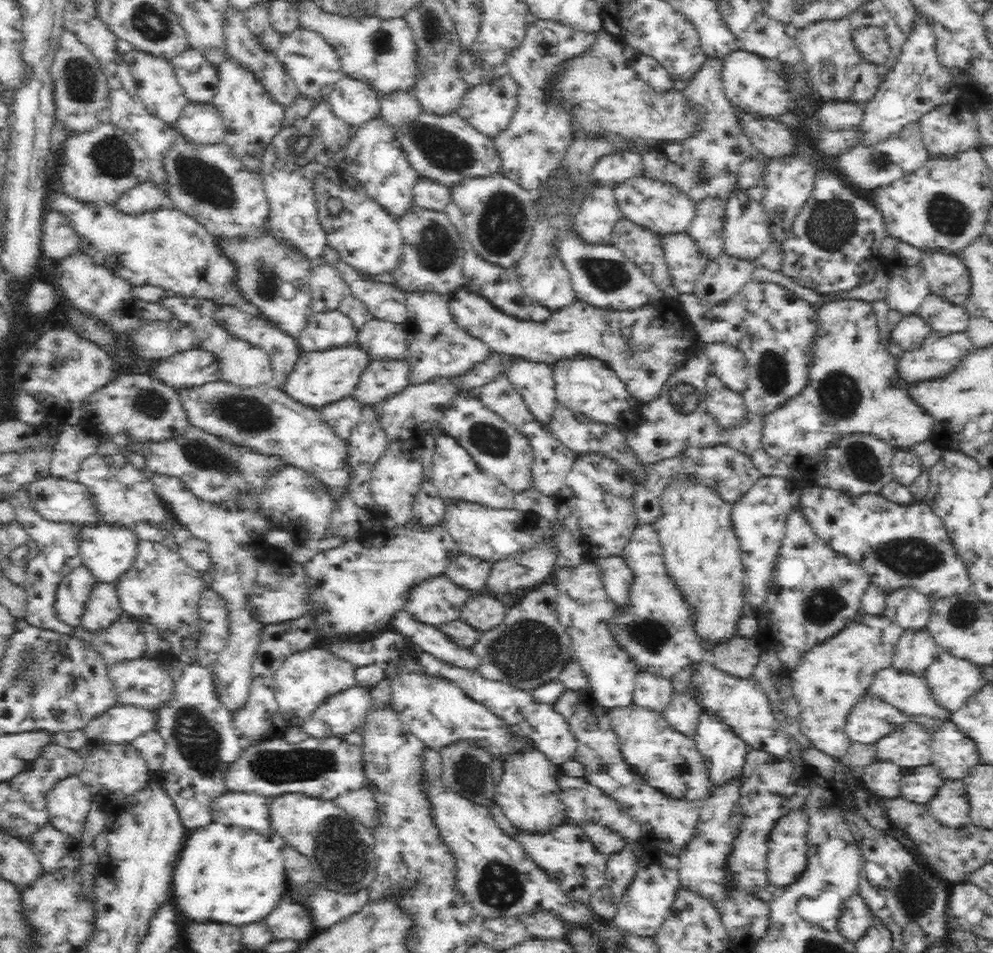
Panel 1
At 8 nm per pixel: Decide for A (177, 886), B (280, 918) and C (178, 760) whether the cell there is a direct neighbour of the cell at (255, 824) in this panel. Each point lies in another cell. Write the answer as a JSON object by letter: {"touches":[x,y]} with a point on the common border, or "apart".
{"A":{"touches":[244,828]},"B":"apart","C":{"touches":[213,805]}}

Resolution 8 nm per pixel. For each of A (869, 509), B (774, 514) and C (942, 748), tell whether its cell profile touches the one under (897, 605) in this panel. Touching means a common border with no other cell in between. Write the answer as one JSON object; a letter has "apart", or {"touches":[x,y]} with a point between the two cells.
{"A":{"touches":[912,588]},"B":"apart","C":"apart"}

